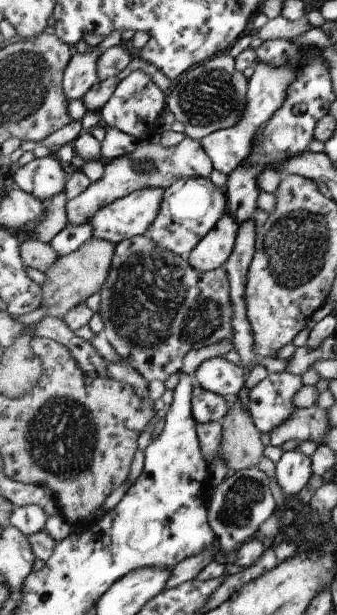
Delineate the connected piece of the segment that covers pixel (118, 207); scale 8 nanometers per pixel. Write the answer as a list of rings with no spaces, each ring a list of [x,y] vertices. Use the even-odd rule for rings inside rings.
[[[165,187],[140,189],[123,197],[123,199],[116,199],[103,209],[99,209],[97,215],[91,217],[90,224],[93,225],[94,237],[112,241],[117,245],[123,240],[147,234],[153,221],[157,221],[157,215],[161,213],[161,203],[165,199],[166,191]]]

